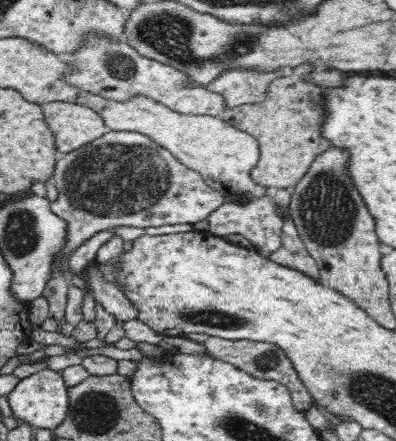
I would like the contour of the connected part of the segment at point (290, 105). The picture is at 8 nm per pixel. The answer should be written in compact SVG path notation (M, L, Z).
M300 66L294 70L294 76L273 80L261 104L243 105L222 112L224 122L251 134L259 142L259 159L249 175L256 184L270 191L295 187L310 170L312 162L330 148L330 142L318 136L322 118L322 88L300 80L300 76L310 70L312 68L308 66Z

